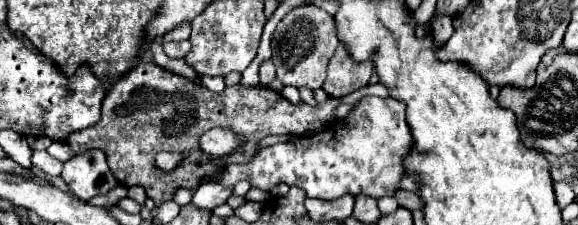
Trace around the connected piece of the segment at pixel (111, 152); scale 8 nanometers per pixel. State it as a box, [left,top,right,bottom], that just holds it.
[66,59,340,205]

